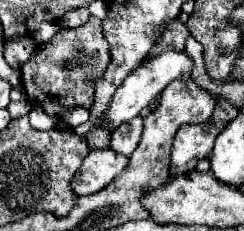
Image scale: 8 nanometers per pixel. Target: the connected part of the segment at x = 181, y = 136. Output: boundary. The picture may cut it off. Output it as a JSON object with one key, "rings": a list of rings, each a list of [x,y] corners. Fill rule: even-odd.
{"rings":[[[186,124],[178,130],[172,144],[172,164],[170,176],[184,174],[196,168],[196,164],[206,158],[216,140],[218,130],[210,124]]]}

